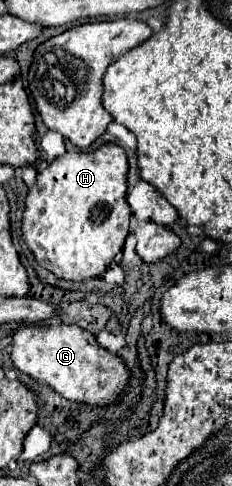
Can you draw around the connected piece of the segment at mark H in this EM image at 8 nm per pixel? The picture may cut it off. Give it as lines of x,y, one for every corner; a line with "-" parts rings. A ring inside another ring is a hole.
105,143
93,153
85,153
85,151
65,153
55,161
51,161
47,169
37,173
37,181
35,185
29,187
25,197
21,231
25,243
29,245
41,267
49,269
57,277
71,281
101,277
101,273
111,265
113,257
121,251
125,237
129,235
131,213
115,213
129,207
129,203
123,197
123,175
125,175
125,191
127,191
127,169
129,167
127,167
125,149
117,143

